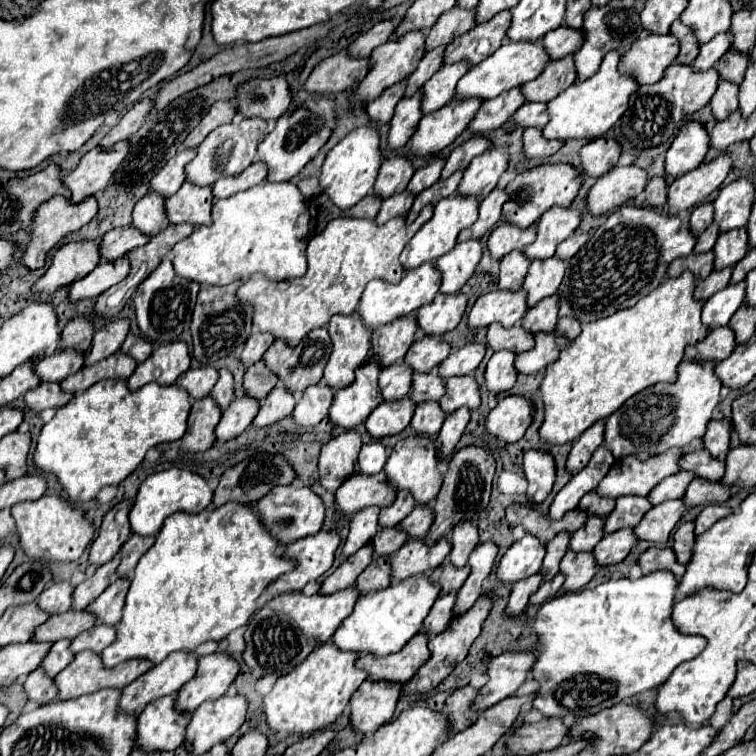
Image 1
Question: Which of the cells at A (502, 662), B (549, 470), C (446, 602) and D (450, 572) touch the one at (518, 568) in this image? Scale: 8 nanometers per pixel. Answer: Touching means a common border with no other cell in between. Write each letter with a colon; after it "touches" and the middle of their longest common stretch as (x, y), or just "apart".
A: apart
B: apart
C: apart
D: apart

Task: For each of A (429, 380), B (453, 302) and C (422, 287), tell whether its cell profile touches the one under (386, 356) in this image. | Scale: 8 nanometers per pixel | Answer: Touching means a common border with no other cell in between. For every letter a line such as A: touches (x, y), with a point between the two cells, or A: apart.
A: apart
B: touches (416, 319)
C: touches (393, 320)

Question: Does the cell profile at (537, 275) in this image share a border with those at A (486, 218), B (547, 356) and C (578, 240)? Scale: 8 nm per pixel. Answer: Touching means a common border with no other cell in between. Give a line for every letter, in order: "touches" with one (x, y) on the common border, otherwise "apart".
A: apart
B: apart
C: touches (559, 257)

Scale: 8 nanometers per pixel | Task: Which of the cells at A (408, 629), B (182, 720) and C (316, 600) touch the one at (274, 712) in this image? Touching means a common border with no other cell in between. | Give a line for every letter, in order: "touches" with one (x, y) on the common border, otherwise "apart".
A: touches (342, 648)
B: apart
C: touches (305, 657)

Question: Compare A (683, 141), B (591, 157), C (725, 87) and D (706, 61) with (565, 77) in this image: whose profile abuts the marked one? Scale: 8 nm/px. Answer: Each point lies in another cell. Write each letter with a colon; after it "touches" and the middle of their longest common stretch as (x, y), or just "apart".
A: apart
B: apart
C: apart
D: apart

